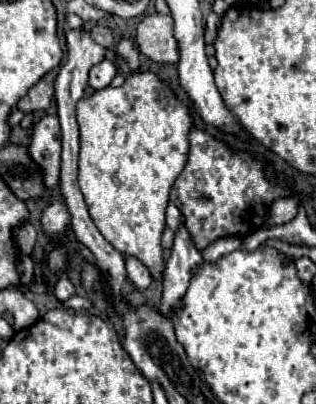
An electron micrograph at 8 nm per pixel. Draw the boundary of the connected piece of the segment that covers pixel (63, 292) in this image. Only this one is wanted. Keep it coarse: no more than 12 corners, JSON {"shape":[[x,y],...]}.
{"shape":[[66,275],[58,279],[54,295],[60,301],[70,299],[76,289]]}

